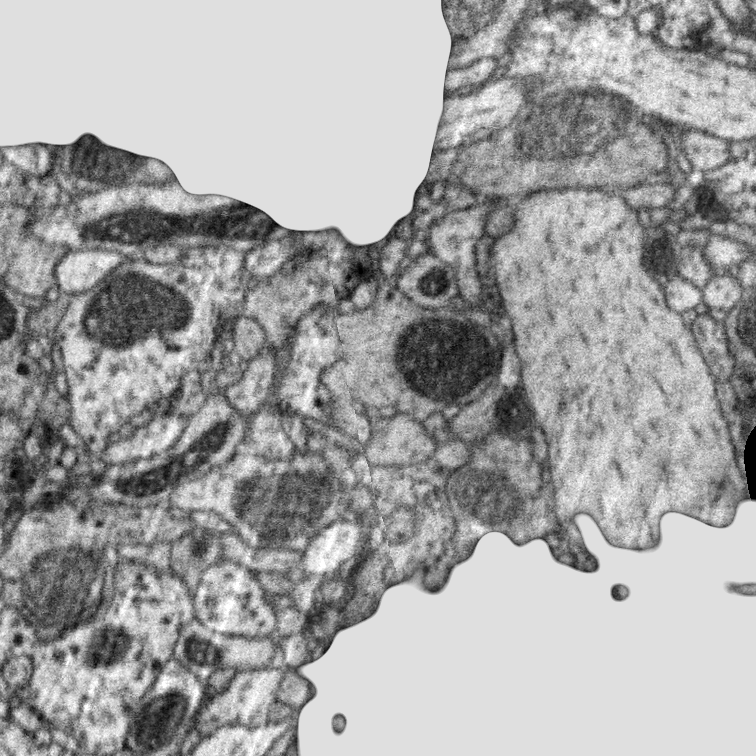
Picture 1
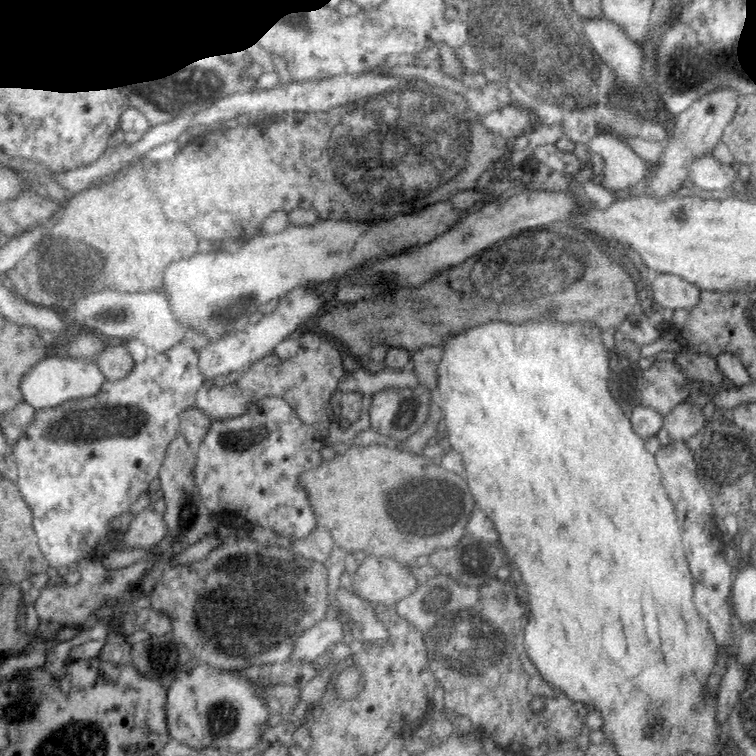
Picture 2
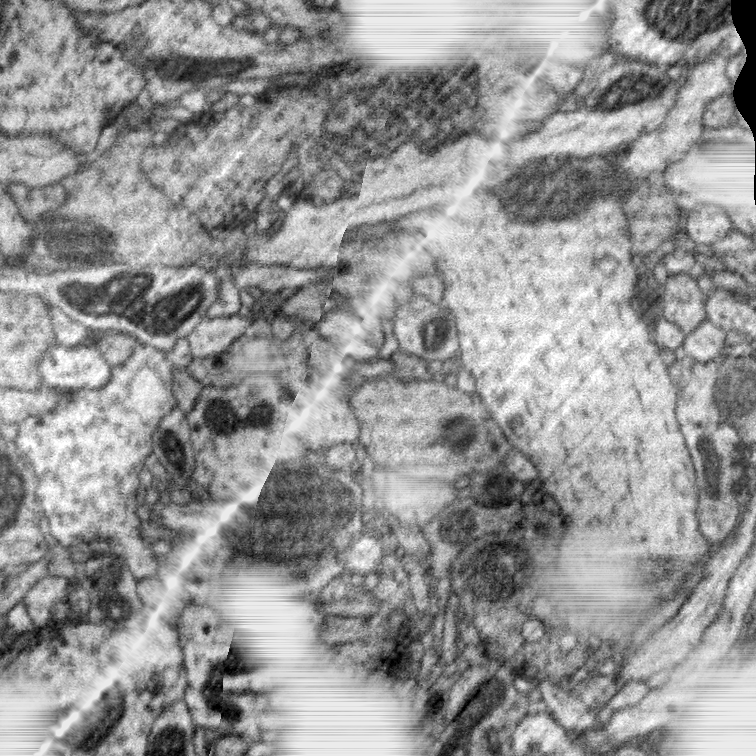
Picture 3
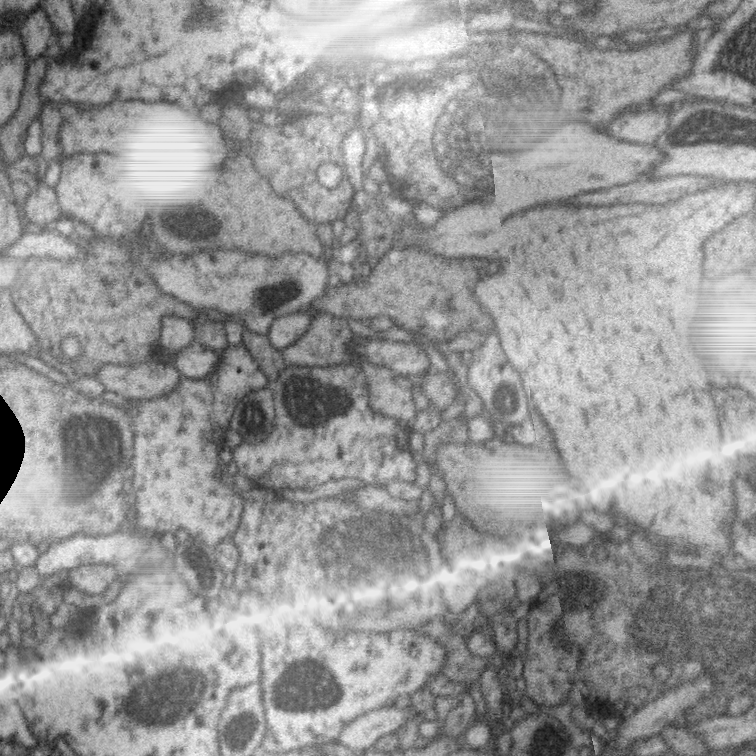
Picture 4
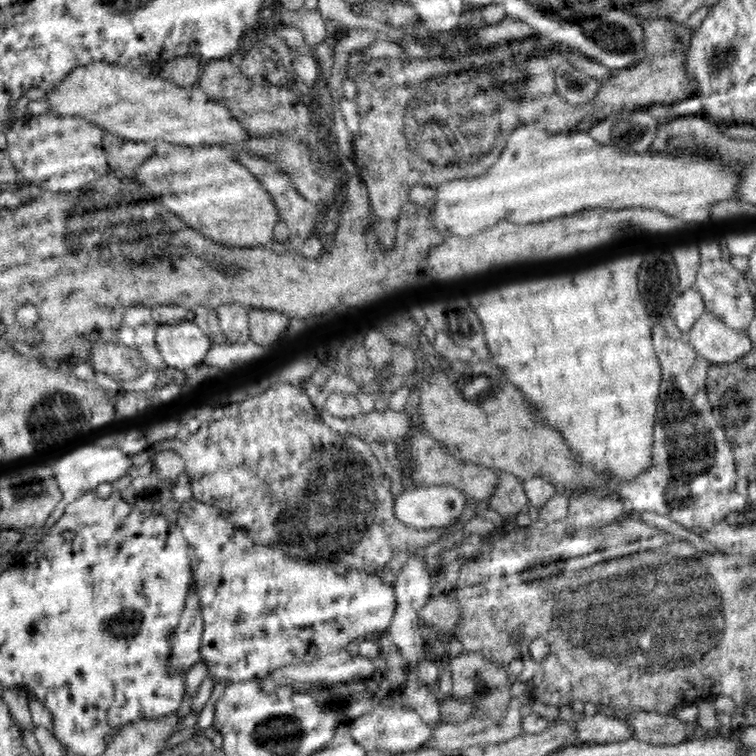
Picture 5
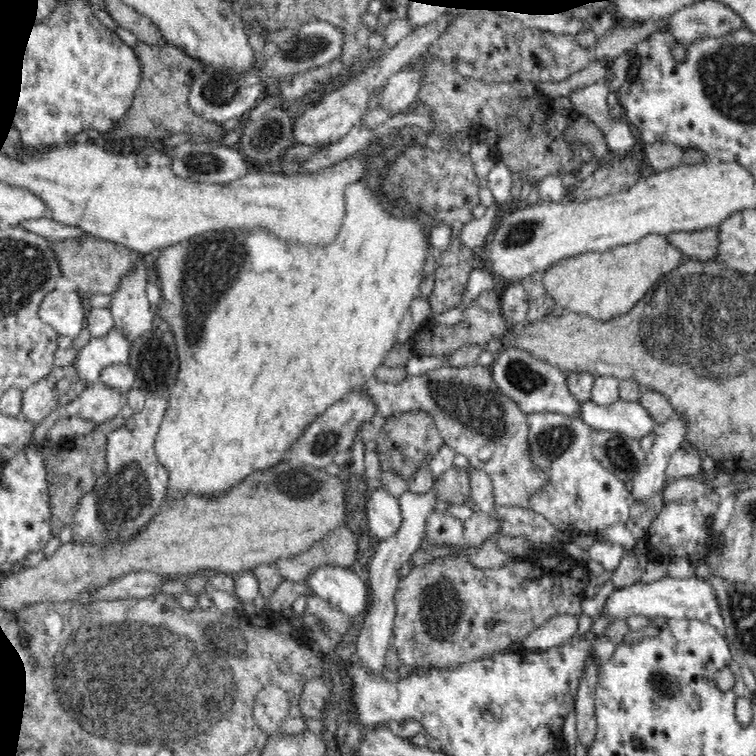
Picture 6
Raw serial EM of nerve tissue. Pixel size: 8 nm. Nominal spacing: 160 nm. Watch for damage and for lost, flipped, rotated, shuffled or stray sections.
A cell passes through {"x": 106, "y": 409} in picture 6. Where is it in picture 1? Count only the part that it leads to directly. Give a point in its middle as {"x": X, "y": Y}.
{"x": 722, "y": 292}

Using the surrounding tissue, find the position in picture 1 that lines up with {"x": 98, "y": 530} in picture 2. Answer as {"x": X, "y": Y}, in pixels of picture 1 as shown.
{"x": 142, "y": 414}

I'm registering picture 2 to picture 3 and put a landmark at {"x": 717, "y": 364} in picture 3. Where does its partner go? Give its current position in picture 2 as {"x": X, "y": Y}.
{"x": 698, "y": 433}

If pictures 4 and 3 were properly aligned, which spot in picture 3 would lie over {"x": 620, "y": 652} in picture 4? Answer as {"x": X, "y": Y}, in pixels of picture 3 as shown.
{"x": 569, "y": 624}

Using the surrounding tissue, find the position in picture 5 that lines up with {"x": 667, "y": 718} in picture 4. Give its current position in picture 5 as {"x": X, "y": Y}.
{"x": 607, "y": 705}

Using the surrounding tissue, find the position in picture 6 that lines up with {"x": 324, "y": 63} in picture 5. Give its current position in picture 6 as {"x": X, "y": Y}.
{"x": 523, "y": 138}

